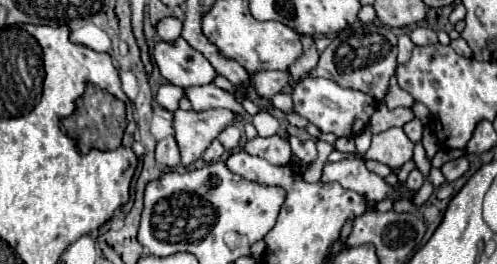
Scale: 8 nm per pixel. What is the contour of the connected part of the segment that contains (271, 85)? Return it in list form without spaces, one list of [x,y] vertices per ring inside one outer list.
[[[258,71],[258,73],[248,73],[248,77],[256,97],[262,99],[272,99],[290,81],[290,75],[286,71]]]

